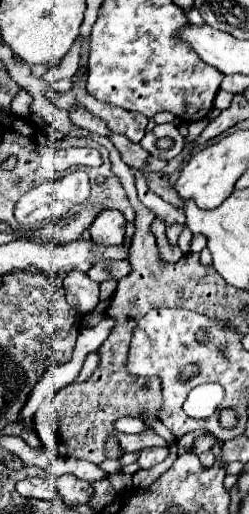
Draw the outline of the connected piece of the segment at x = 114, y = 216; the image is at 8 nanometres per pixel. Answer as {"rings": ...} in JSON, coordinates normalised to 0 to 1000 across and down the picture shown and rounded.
{"rings":[[[414,409],[365,436],[365,463],[382,475],[422,475],[422,479],[486,475],[502,463],[502,436],[510,432],[486,412]]]}

